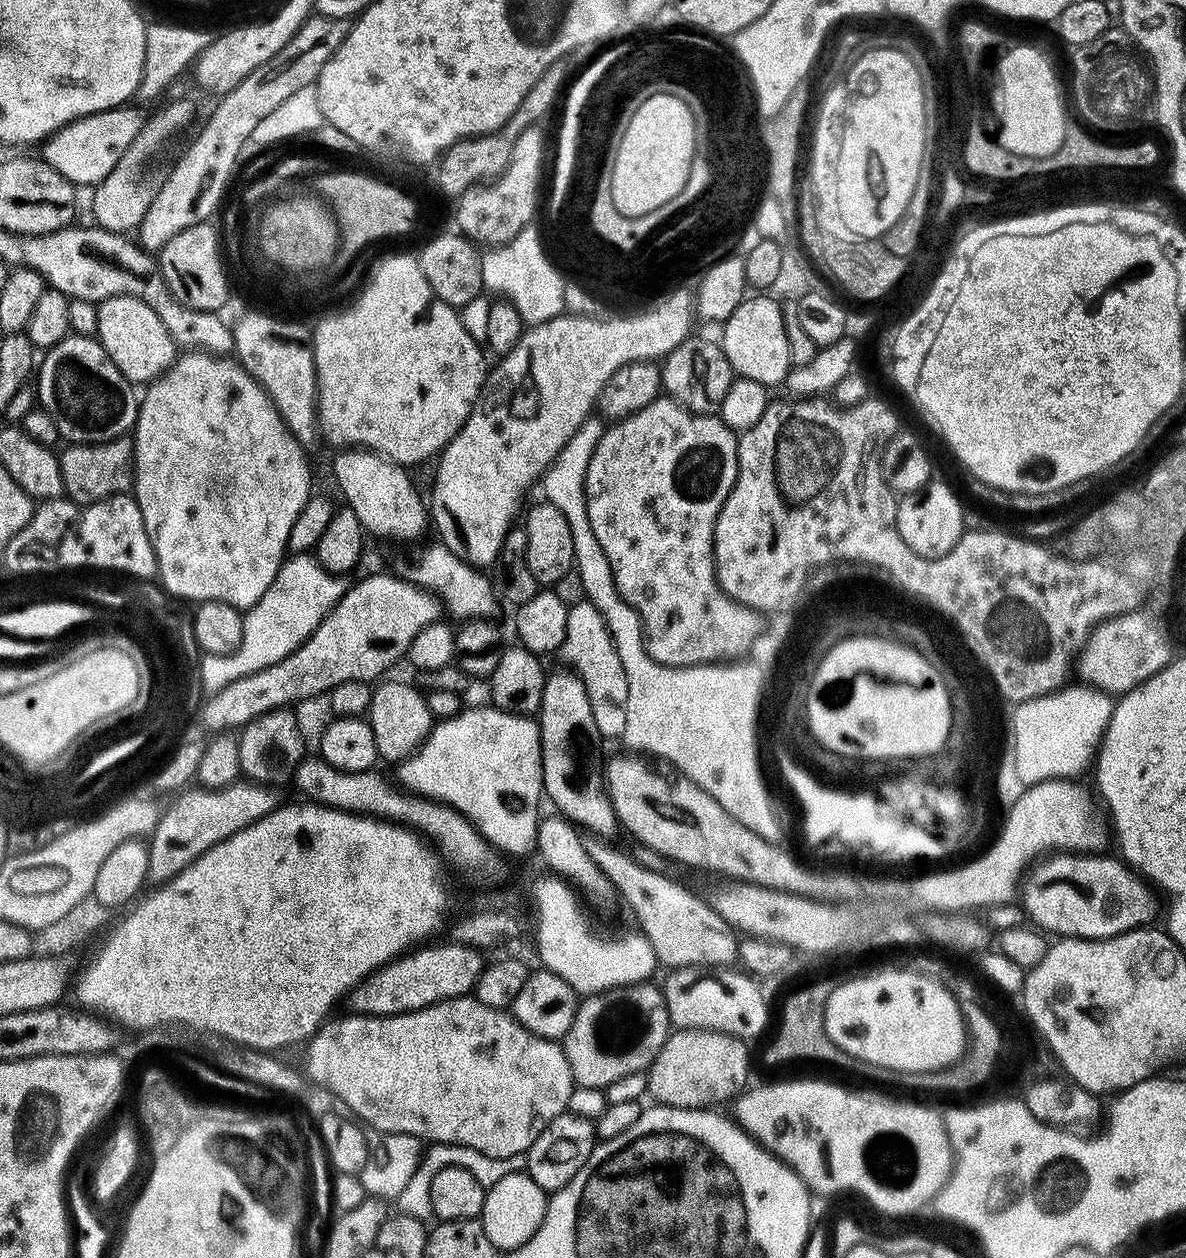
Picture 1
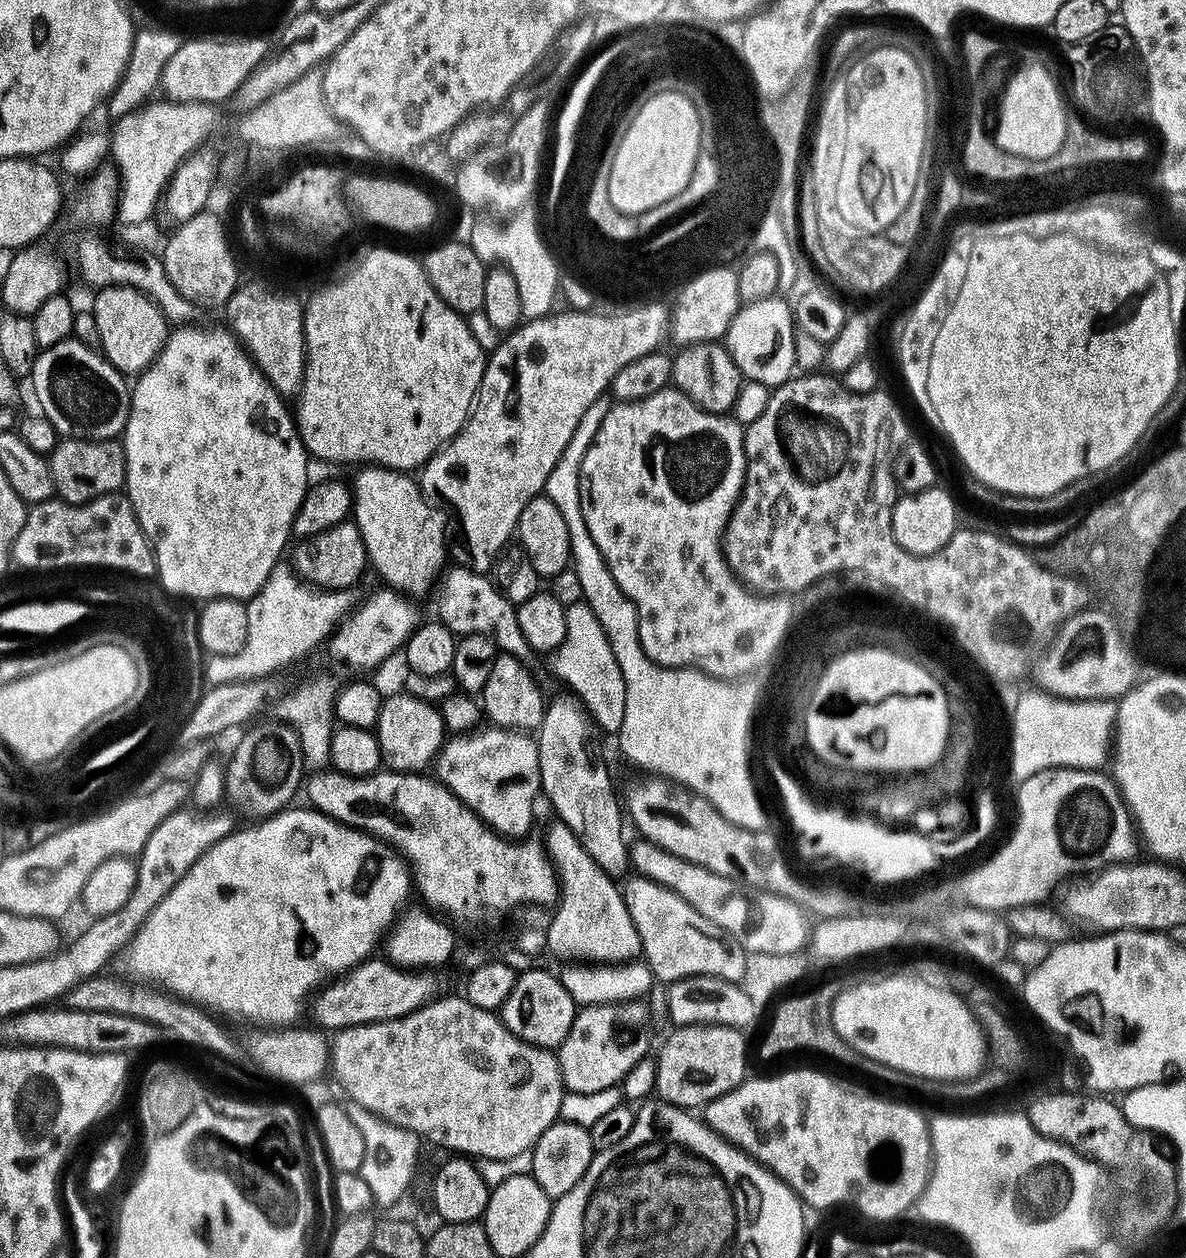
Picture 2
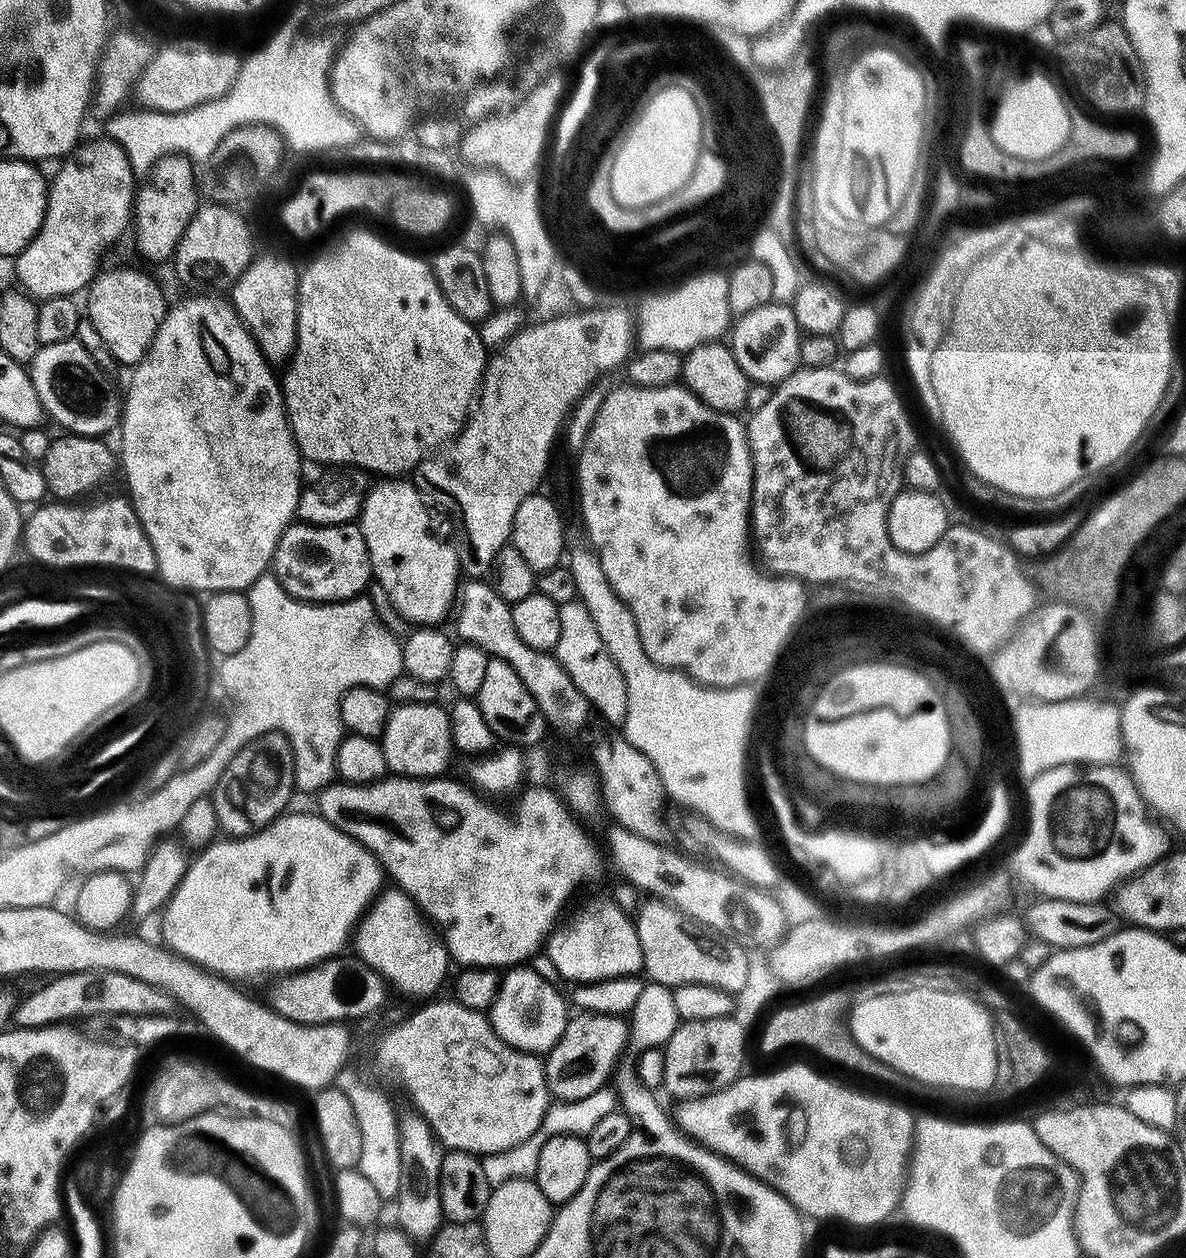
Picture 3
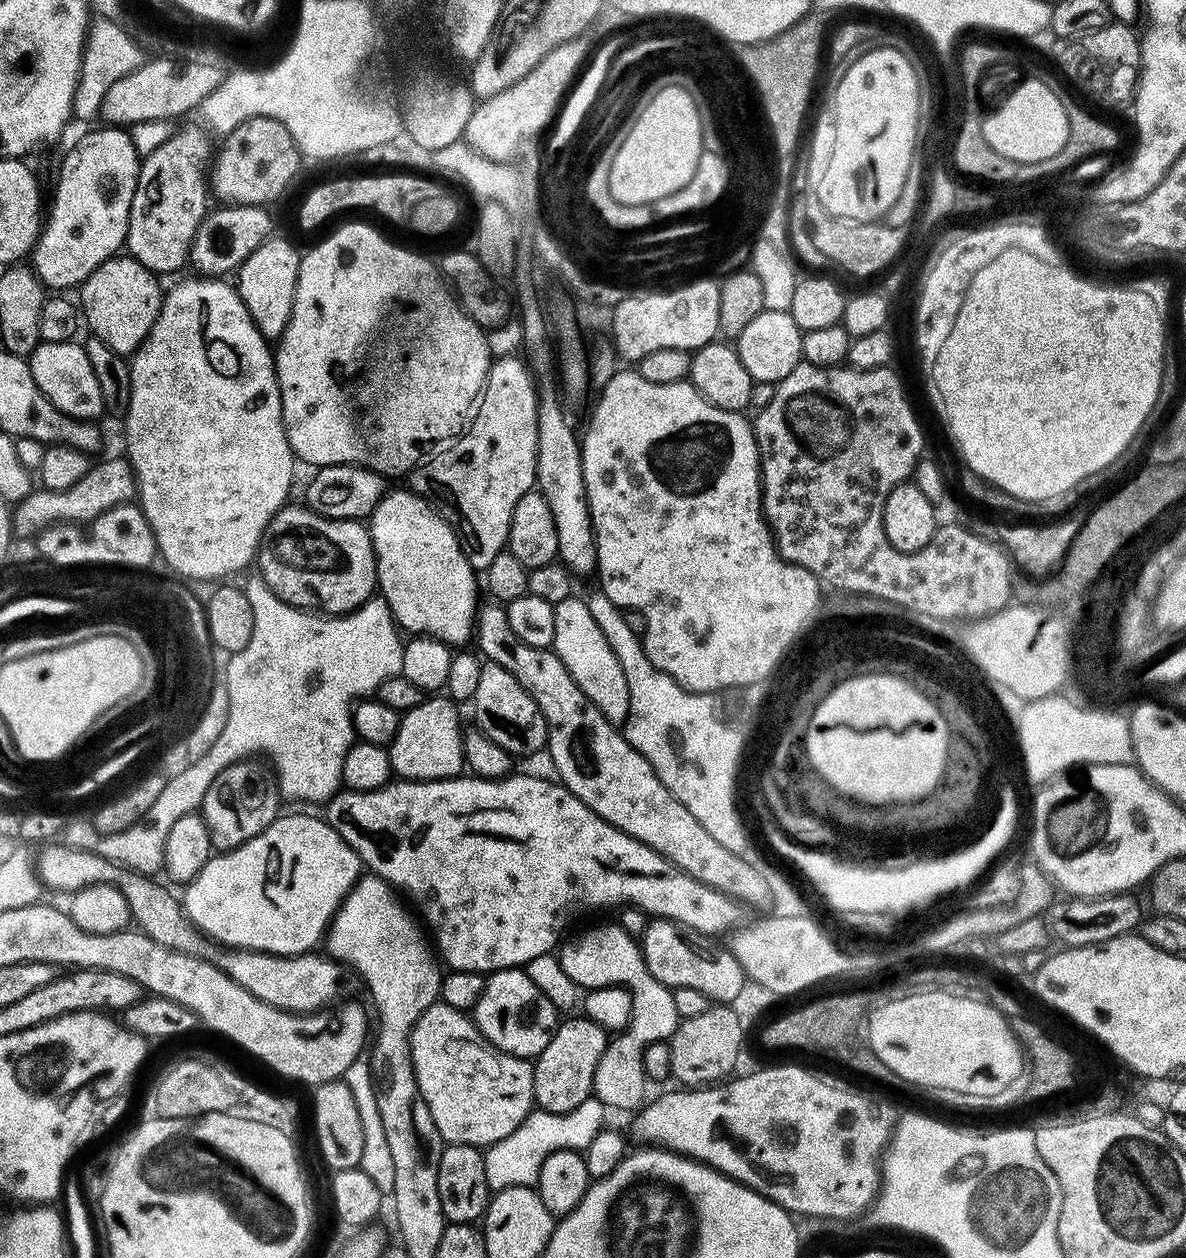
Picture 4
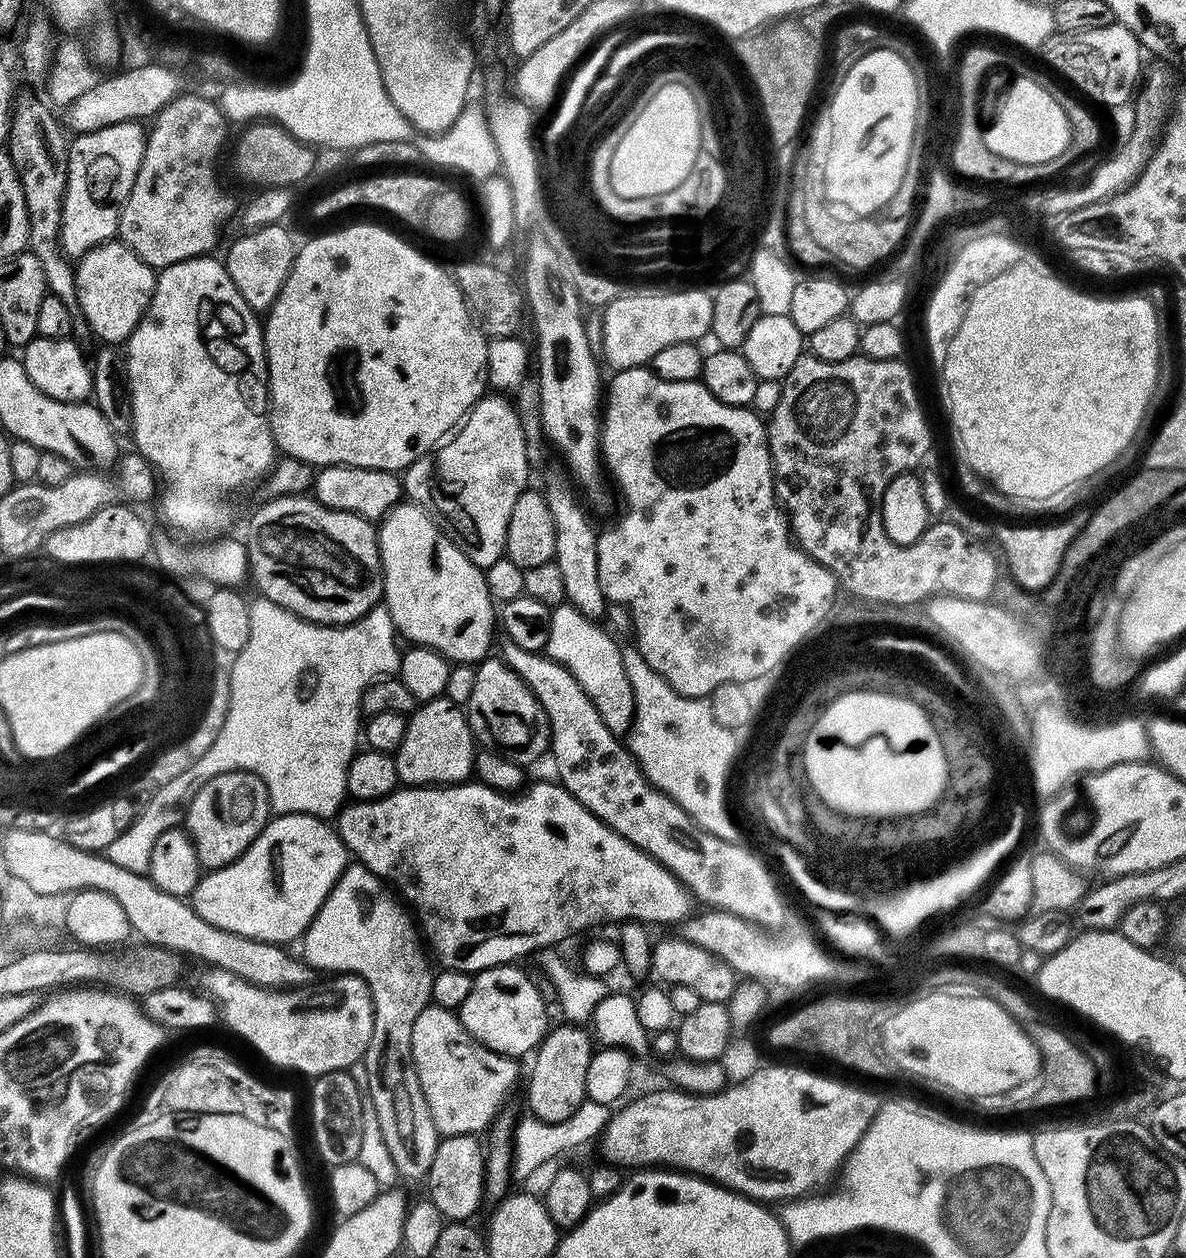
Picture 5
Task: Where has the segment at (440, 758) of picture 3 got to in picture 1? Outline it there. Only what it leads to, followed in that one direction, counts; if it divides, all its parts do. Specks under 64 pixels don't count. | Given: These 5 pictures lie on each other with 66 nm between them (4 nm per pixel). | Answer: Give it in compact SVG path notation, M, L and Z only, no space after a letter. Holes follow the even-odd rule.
M400 680L377 683L372 690L366 719L370 730L374 730L376 755L381 761L399 762L412 755L432 732L434 717L428 709L428 701L419 687L411 688Z

